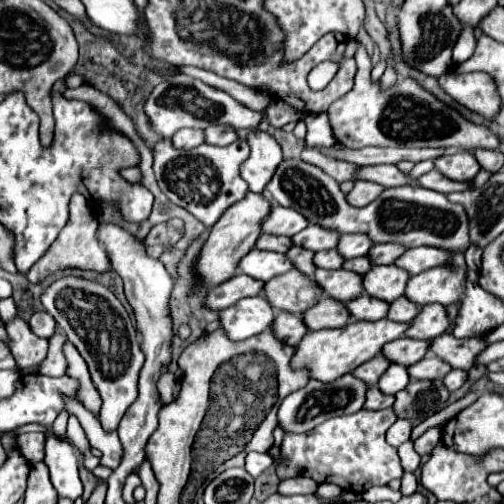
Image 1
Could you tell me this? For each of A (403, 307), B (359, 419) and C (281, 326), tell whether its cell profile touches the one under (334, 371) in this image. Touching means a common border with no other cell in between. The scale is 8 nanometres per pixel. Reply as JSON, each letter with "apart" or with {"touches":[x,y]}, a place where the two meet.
{"A":{"touches":[396,321]},"B":"apart","C":{"touches":[300,338]}}

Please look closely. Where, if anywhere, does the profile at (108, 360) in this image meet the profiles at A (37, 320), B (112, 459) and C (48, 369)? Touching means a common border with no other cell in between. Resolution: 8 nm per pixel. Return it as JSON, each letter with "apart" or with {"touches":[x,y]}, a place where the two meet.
{"A":{"touches":[52,318]},"B":{"touches":[103,427]},"C":{"touches":[64,333]}}

